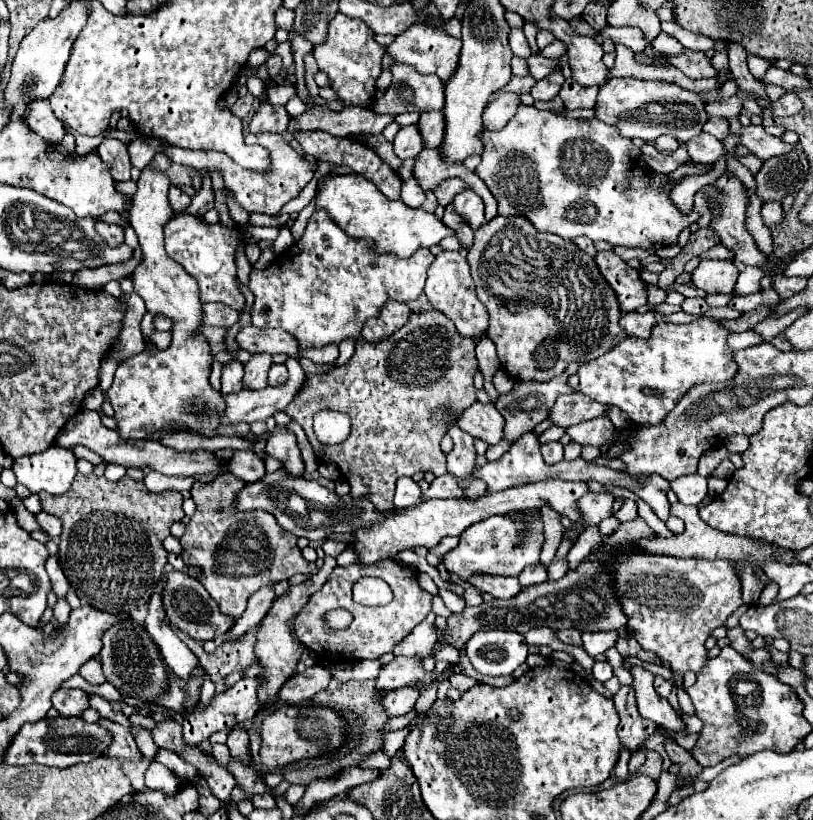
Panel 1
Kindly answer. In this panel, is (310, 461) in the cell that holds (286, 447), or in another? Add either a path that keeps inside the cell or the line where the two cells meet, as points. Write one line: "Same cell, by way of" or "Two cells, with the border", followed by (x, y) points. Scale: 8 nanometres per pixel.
Two cells, with the border (287, 426), (289, 427), (290, 431), (292, 431), (292, 433), (296, 435), (296, 442), (300, 449), (302, 460), (304, 461), (305, 475)

